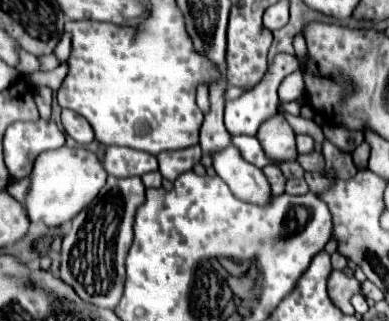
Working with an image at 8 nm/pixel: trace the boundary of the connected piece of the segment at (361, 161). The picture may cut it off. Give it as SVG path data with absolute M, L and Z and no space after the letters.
M367 142L359 144L351 156L353 156L353 162L355 162L357 170L367 170L367 160L369 160L369 144L367 144Z

